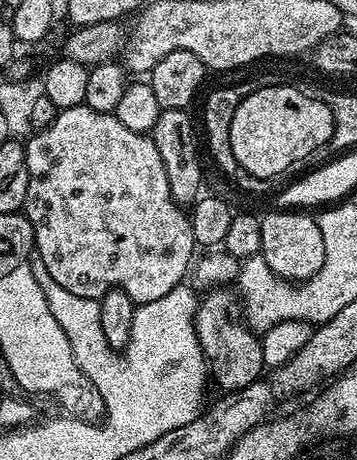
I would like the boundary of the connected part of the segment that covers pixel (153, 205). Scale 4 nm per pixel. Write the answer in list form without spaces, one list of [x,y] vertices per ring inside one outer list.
[[[82,105],[59,111],[52,123],[45,126],[43,130],[35,131],[28,140],[29,142],[26,142],[24,146],[26,168],[28,169],[28,187],[22,212],[34,228],[35,253],[38,258],[40,254],[40,262],[44,265],[43,273],[52,278],[54,284],[66,288],[66,292],[74,292],[74,296],[79,298],[95,298],[97,300],[108,290],[117,289],[126,292],[126,296],[130,296],[133,302],[143,304],[166,296],[166,292],[170,292],[185,281],[184,273],[187,275],[193,265],[192,250],[197,249],[197,244],[190,232],[190,220],[185,207],[179,206],[172,199],[166,168],[162,164],[162,156],[158,156],[158,148],[153,144],[148,134],[130,132],[130,128],[126,128],[126,124],[122,124],[116,119],[115,113],[94,112],[90,107]]]

